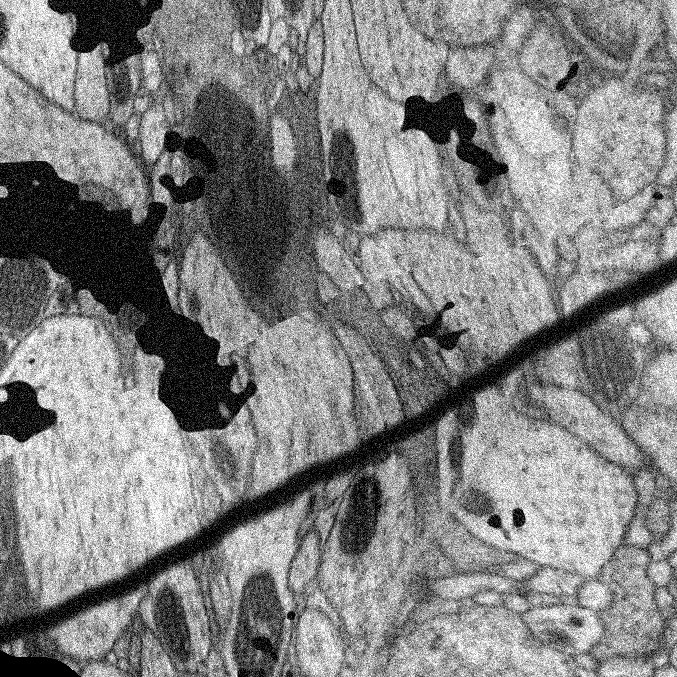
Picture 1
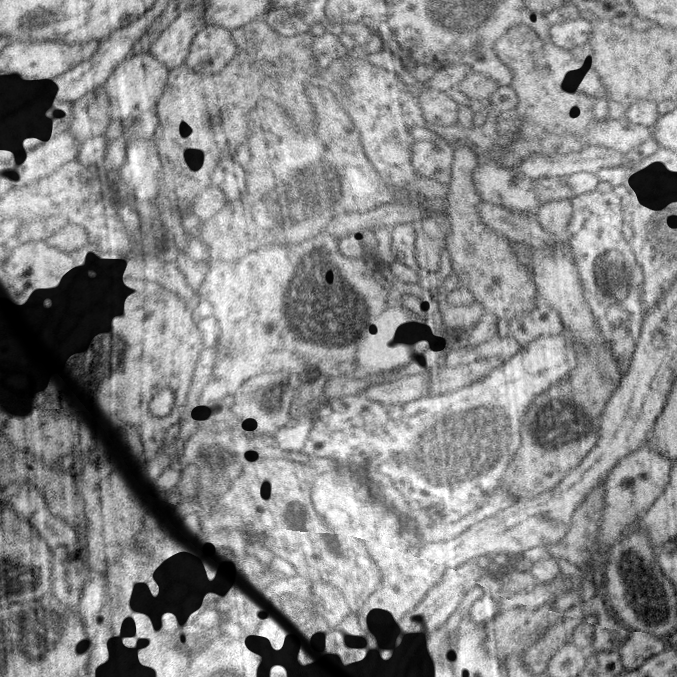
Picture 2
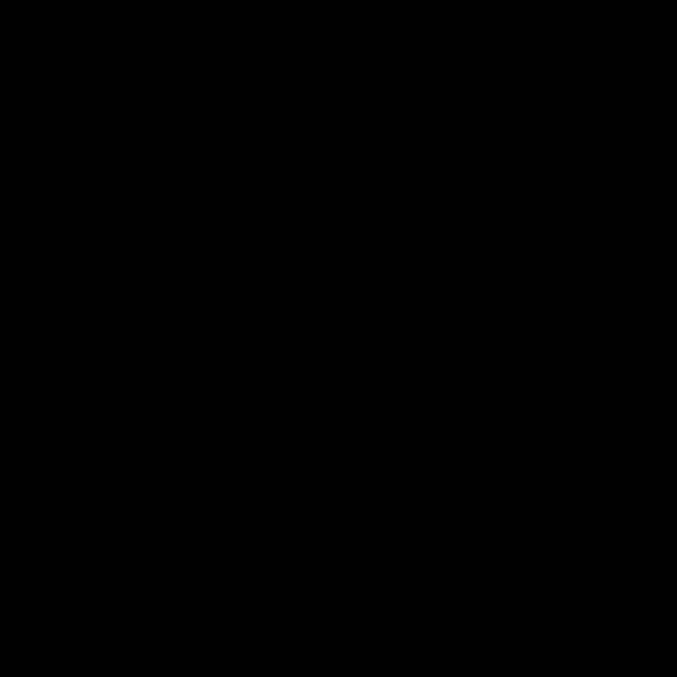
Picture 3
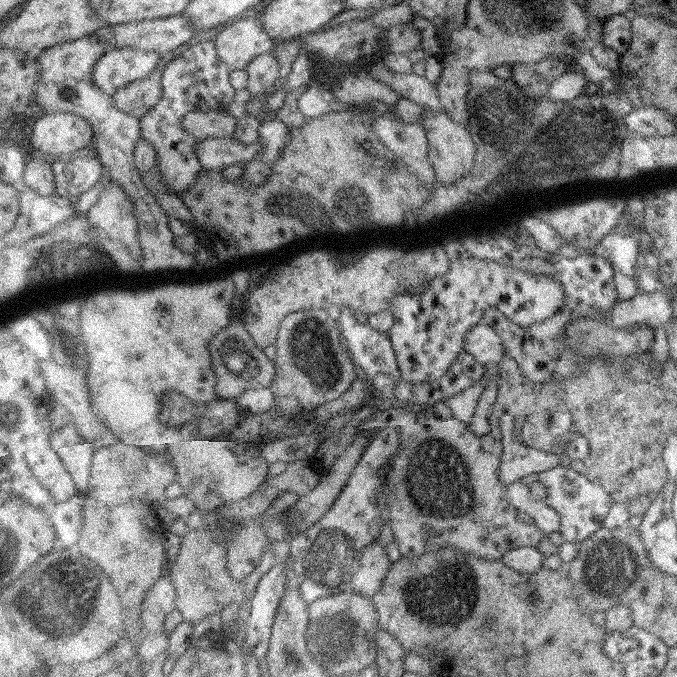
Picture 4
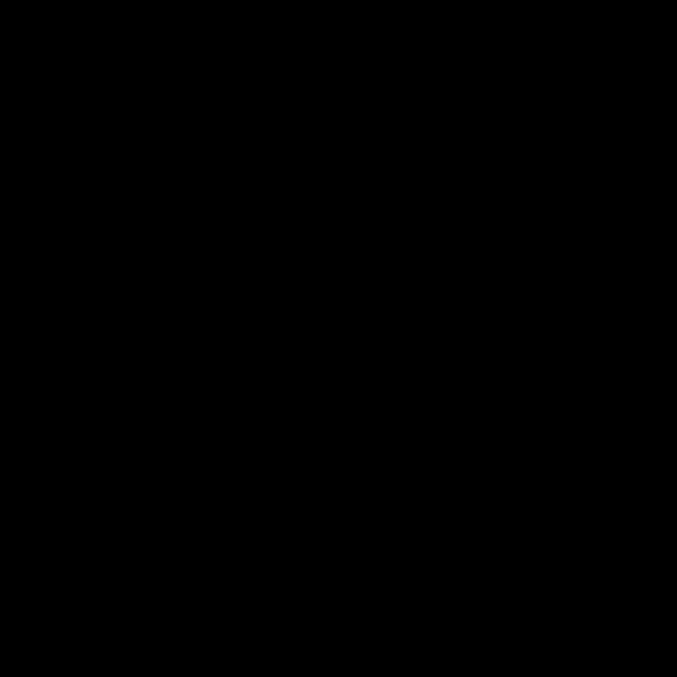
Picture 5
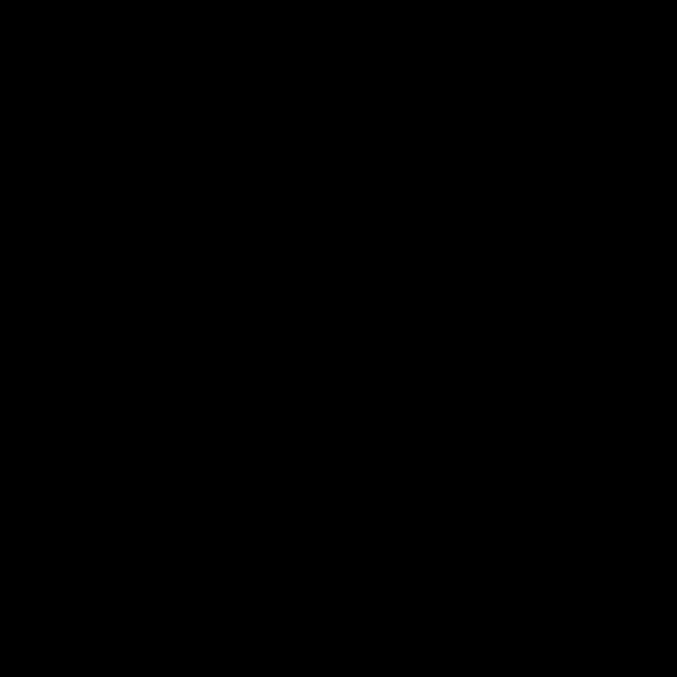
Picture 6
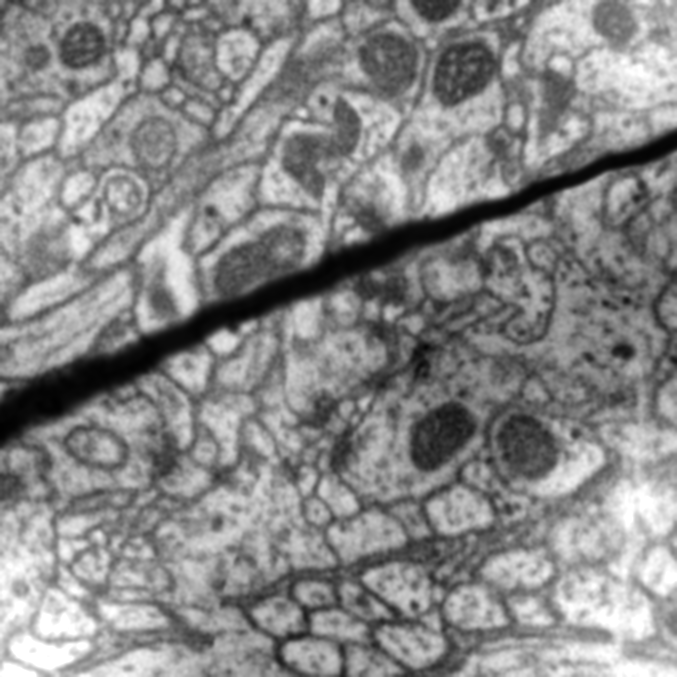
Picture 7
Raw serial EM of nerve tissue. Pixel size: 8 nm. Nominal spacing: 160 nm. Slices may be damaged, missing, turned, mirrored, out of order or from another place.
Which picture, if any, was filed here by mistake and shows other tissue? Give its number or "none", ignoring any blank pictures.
1

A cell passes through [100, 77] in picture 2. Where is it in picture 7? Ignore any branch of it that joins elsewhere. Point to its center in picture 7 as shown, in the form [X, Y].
[281, 615]

